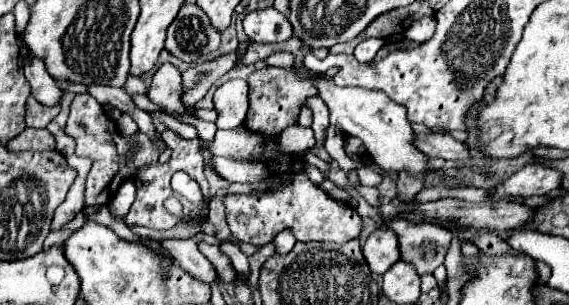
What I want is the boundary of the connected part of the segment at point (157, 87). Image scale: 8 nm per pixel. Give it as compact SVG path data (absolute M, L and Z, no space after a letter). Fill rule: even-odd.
M172 63L160 65L160 69L152 77L148 99L160 105L166 113L190 115L188 107L182 103L182 95L184 95L184 85L180 69L174 67Z

